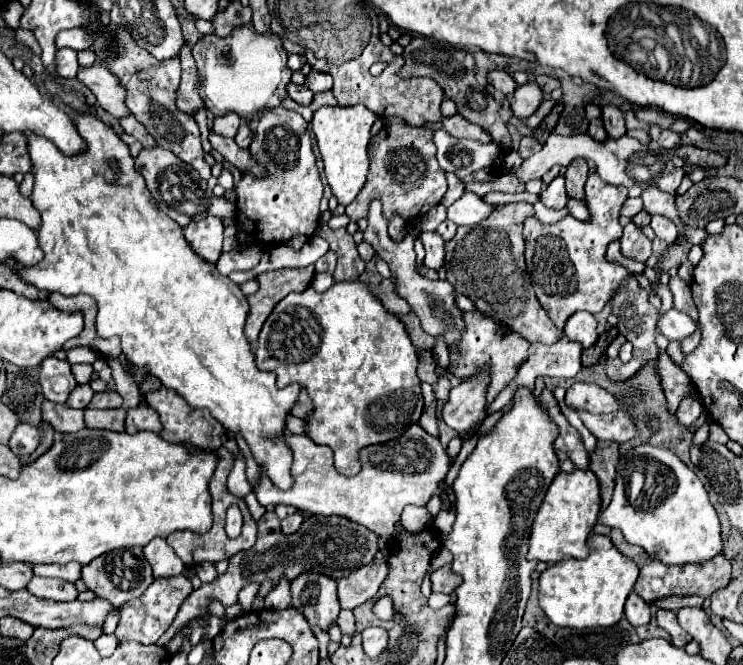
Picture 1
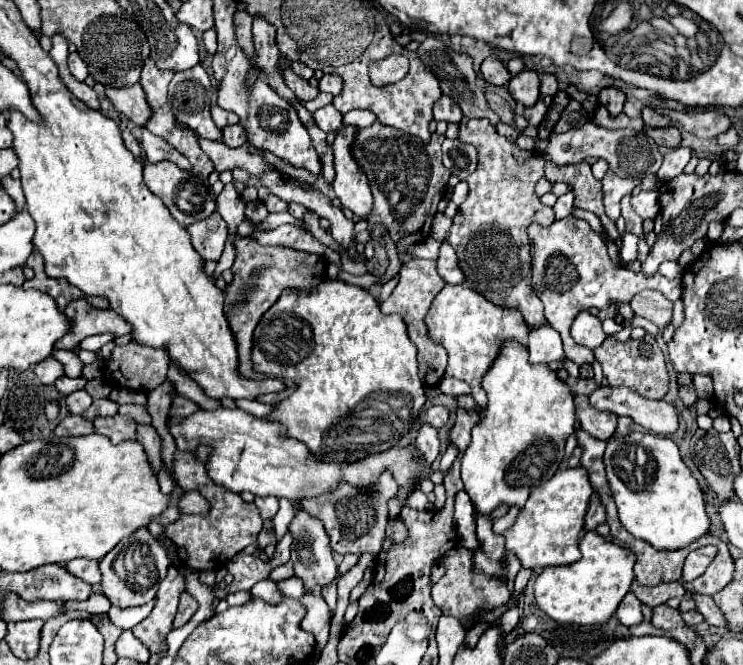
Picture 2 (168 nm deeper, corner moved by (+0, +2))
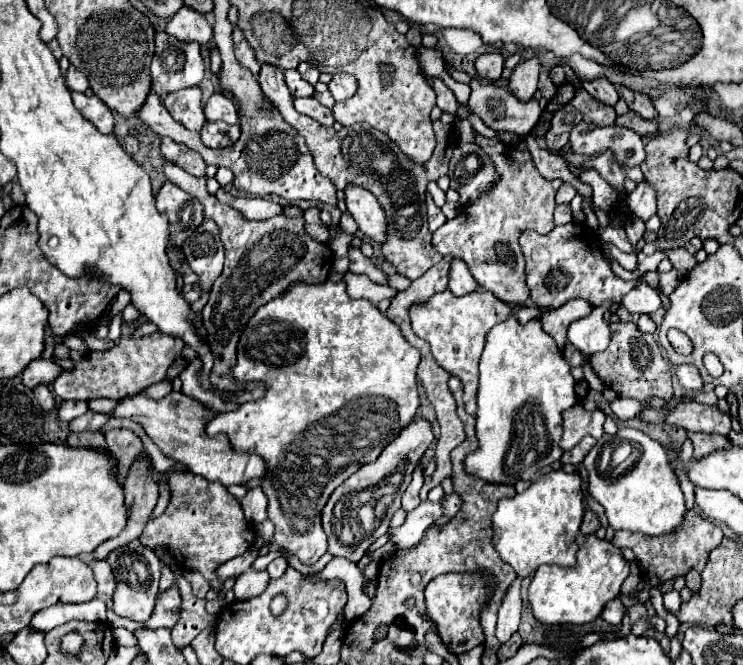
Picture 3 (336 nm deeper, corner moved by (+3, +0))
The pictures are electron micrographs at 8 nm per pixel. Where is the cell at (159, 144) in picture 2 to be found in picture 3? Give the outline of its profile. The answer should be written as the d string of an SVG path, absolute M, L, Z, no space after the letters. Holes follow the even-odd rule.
M162 158L162 170L168 180L172 180L184 192L190 192L202 202L204 216L212 218L220 226L220 240L226 248L224 270L216 278L210 290L208 304L200 312L204 326L208 330L210 348L216 358L212 384L218 390L236 392L234 402L238 404L258 400L260 396L266 394L264 382L240 382L232 376L232 368L236 366L236 344L240 340L240 334L244 332L244 326L260 306L280 296L290 284L294 282L322 284L330 274L330 268L334 264L334 254L326 244L320 244L306 234L302 218L286 218L280 214L264 222L246 220L238 210L222 204L216 196L208 194L206 178L196 178L184 172L168 158Z

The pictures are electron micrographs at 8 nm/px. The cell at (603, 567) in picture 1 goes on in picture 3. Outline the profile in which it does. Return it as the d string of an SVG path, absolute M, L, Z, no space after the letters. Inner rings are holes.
M580 534L576 542L578 554L574 566L556 568L554 564L546 564L536 570L528 588L528 600L536 620L542 624L588 624L602 614L608 624L622 624L628 608L616 596L620 594L622 582L628 578L630 562L622 556L620 548L612 546L608 540L596 538L594 534Z

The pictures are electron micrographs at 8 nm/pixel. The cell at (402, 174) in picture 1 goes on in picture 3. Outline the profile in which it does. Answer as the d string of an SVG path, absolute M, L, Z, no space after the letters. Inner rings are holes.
M262 64L258 82L264 90L264 94L270 98L270 102L280 110L284 120L298 130L298 134L304 136L308 150L312 152L314 166L322 176L328 176L336 188L344 188L346 184L358 184L372 192L382 206L388 230L386 230L386 242L380 244L384 258L394 264L396 272L406 276L408 280L420 278L430 266L438 264L442 256L432 246L432 234L428 232L428 220L426 220L426 186L428 182L436 182L440 176L448 172L448 162L452 156L452 150L456 146L454 130L450 126L444 126L440 120L434 122L436 132L436 148L428 162L414 162L408 160L406 154L398 148L396 142L388 140L388 136L370 124L352 124L346 126L340 134L334 132L334 128L326 128L316 124L312 118L306 118L298 114L292 106L292 94L288 86L284 84L284 74L280 68L272 64Z

